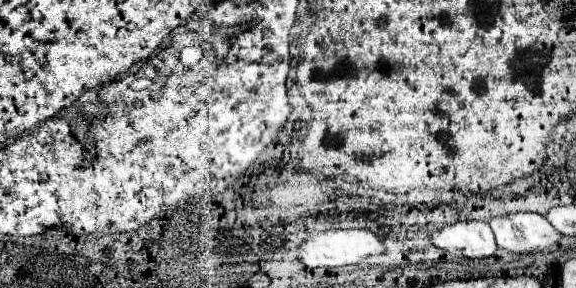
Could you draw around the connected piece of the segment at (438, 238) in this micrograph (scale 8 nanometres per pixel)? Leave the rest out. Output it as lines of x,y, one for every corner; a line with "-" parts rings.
455,222
429,234
429,240
451,254
465,258
489,258
499,248
487,222

